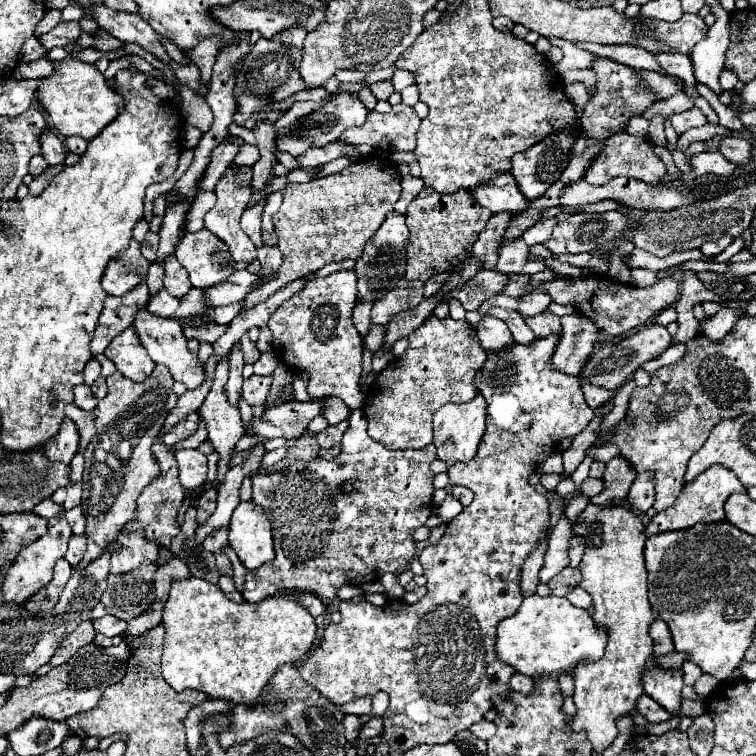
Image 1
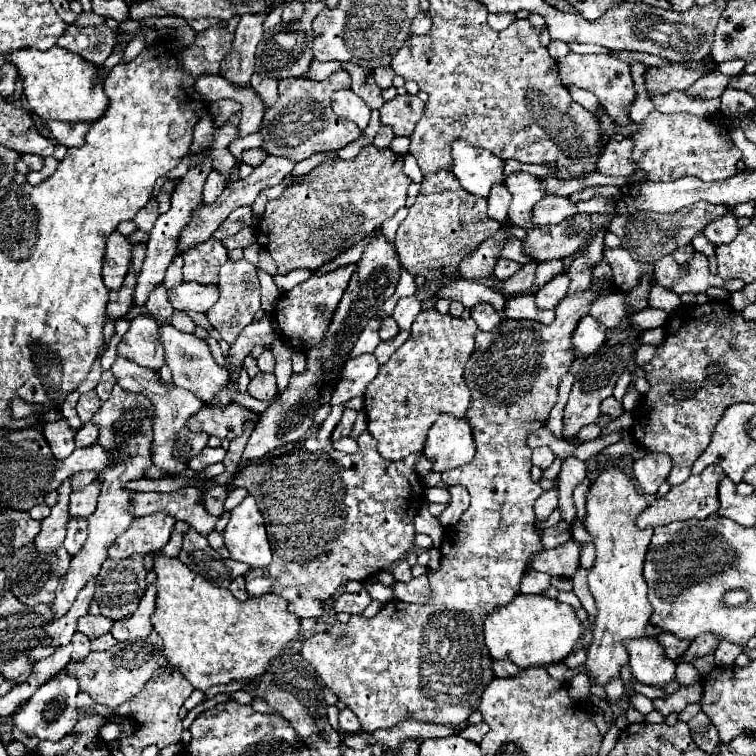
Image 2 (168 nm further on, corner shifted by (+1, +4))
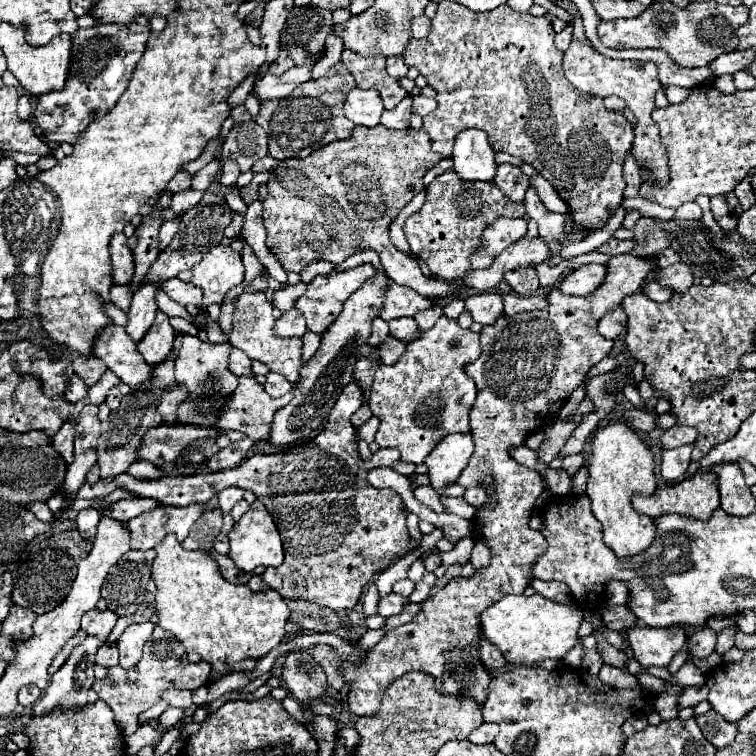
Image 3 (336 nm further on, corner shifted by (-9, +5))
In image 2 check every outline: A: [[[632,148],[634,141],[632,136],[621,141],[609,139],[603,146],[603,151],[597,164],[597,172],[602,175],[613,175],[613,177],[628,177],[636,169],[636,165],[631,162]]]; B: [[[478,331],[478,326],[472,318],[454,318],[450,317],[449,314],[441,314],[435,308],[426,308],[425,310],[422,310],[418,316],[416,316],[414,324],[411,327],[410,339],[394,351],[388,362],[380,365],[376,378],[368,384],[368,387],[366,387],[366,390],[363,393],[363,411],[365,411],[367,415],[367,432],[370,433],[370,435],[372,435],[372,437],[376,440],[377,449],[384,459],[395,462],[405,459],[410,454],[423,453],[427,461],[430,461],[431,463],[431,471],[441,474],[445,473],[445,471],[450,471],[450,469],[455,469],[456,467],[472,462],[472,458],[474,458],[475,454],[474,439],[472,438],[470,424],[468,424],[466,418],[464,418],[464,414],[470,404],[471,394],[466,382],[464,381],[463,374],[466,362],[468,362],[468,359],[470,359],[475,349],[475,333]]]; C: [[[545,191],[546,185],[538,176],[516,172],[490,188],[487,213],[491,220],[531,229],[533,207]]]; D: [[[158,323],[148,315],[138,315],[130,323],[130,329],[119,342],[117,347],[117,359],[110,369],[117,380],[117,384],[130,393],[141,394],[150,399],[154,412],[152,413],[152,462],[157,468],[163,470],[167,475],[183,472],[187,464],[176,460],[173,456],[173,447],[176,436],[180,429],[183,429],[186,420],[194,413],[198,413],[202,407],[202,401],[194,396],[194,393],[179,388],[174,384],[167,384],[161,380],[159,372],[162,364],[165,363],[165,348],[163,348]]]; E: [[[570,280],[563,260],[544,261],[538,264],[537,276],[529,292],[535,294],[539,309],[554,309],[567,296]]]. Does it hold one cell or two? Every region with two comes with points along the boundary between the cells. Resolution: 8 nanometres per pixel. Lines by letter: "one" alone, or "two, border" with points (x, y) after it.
A: one
B: two, border (463, 418), (456, 418), (447, 413), (442, 413), (427, 431), (422, 452)
C: two, border (505, 180), (504, 184), (510, 194), (507, 221)
D: two, border (118, 356), (123, 356), (142, 366), (158, 370)
E: two, border (565, 272), (550, 278), (535, 293)

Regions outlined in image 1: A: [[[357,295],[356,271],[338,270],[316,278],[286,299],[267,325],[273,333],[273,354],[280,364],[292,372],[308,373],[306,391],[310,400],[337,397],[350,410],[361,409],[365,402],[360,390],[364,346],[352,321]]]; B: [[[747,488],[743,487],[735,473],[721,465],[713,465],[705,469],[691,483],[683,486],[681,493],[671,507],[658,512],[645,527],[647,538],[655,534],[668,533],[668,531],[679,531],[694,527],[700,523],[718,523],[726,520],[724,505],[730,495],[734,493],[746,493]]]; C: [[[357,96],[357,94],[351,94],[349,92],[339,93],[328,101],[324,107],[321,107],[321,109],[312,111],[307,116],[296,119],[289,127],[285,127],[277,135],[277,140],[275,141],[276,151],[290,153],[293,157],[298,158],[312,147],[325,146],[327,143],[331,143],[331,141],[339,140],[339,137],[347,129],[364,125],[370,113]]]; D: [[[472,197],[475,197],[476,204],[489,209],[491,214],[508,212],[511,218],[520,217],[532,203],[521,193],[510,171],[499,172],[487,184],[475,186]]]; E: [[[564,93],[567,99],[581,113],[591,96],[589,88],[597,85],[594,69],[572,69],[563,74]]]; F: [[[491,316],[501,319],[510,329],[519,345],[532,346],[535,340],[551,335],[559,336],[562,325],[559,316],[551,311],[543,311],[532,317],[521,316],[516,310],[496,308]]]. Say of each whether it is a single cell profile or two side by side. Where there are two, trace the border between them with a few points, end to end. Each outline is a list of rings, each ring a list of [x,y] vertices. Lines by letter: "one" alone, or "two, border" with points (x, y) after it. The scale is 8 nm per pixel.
A: one
B: one
C: one
D: one
E: two, border (565, 83), (579, 80), (588, 89)
F: two, border (524, 317), (524, 322), (538, 337)

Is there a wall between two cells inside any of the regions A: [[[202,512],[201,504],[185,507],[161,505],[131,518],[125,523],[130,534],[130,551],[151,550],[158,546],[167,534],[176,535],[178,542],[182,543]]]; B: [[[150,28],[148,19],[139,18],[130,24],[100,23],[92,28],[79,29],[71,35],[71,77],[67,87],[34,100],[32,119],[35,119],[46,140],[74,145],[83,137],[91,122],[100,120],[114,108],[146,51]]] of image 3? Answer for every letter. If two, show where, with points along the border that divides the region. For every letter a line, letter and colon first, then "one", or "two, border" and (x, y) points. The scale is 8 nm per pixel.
A: one
B: one

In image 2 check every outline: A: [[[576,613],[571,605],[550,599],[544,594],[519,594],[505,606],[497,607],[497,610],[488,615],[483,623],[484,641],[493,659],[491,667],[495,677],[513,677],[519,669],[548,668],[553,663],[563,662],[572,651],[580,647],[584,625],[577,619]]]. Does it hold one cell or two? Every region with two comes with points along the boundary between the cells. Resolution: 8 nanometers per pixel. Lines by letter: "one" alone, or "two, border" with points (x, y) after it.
A: two, border (493, 660), (509, 659), (519, 668)

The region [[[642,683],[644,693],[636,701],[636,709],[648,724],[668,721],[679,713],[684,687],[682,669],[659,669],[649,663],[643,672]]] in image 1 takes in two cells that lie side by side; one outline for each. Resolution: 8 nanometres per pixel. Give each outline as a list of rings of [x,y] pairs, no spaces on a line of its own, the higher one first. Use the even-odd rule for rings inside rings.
[[[649,663],[643,672],[642,683],[644,693],[659,703],[671,716],[679,713],[684,687],[682,669],[659,669]]]
[[[646,693],[640,695],[636,701],[636,707],[637,713],[643,715],[647,719],[648,724],[659,724],[671,718],[670,713]]]

